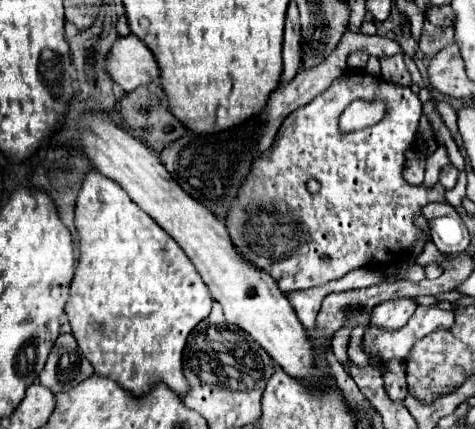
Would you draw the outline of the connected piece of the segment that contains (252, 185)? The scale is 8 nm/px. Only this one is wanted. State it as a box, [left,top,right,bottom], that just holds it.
[225,70,445,294]

